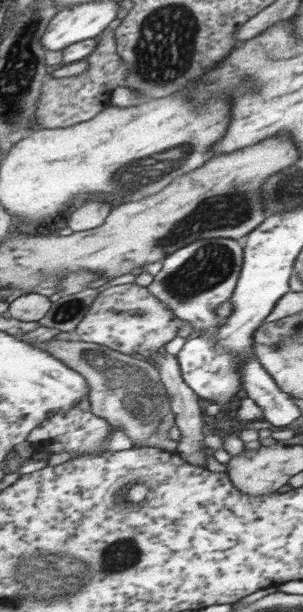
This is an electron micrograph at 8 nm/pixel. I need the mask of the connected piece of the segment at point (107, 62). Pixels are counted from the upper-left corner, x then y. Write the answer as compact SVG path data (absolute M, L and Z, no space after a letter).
M106 28L97 41L96 49L85 59L87 65L84 72L70 77L53 78L43 84L41 104L37 108L37 118L43 128L67 128L87 122L105 110L116 88L125 87L128 68L116 51L114 30Z

